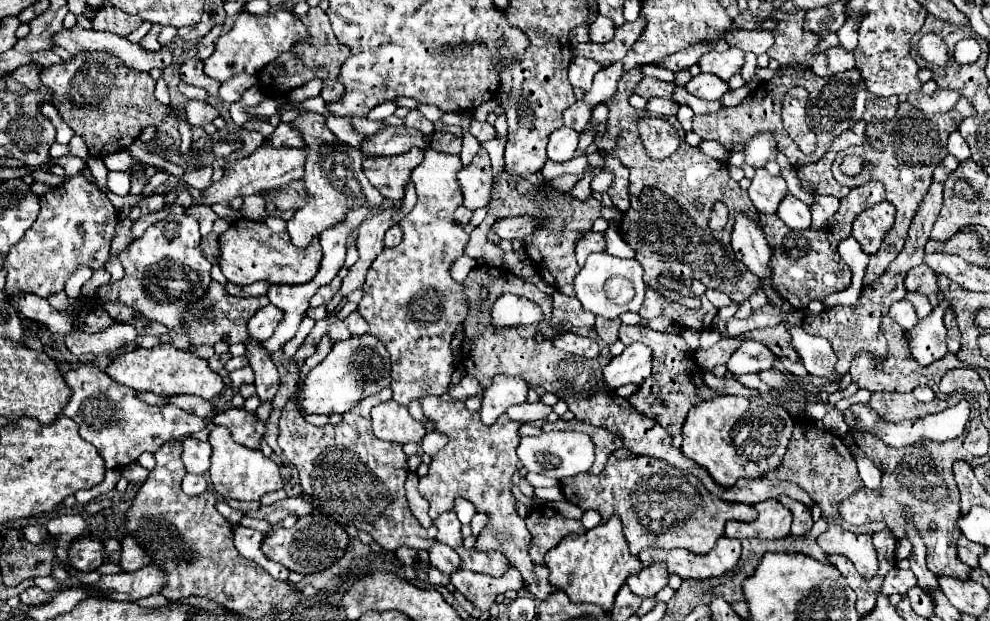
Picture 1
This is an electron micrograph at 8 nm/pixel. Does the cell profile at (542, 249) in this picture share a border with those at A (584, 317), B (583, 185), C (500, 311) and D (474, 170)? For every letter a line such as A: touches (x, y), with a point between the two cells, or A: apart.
A: touches (564, 292)
B: touches (578, 198)
C: apart
D: touches (491, 192)

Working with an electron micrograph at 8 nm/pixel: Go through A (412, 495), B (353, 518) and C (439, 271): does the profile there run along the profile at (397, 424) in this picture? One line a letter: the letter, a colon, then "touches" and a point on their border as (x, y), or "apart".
A: apart
B: touches (375, 434)
C: touches (398, 403)

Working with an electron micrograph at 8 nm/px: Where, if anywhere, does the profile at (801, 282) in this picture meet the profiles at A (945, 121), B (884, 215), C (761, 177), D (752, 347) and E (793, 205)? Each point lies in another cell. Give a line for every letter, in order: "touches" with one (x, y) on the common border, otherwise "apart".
A: touches (876, 182)
B: touches (862, 212)
C: touches (765, 213)
D: apart
E: touches (789, 226)

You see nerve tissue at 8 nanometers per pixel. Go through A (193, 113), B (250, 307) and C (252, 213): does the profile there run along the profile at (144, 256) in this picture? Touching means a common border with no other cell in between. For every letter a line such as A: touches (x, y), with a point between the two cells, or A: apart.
A: apart
B: touches (187, 308)
C: apart

